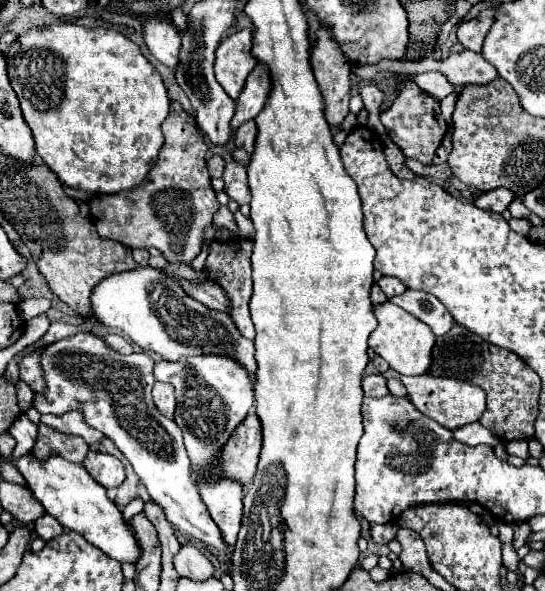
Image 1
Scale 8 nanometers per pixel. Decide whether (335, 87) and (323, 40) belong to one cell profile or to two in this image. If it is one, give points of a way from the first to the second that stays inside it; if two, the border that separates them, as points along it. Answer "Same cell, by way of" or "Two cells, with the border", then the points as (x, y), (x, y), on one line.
Same cell, by way of (339, 65)

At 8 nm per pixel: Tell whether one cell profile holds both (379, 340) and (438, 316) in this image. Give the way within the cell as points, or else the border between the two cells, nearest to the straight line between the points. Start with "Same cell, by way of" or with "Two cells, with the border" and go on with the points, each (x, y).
Two cells, with the border (390, 299), (393, 304), (397, 304), (397, 306), (406, 310), (409, 314), (421, 320), (421, 322), (430, 326), (431, 332), (436, 337)

